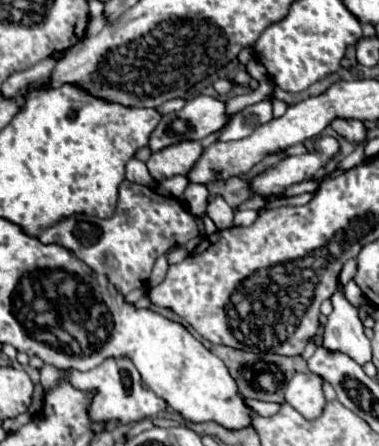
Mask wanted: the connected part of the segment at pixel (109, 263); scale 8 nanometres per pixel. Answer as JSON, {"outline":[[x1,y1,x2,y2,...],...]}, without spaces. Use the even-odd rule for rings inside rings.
{"outline":[[121,182,117,208,111,218,73,214,45,228,39,234,39,240,43,240,43,244,55,242,71,248,83,262,87,262,87,266,105,272,119,292,129,294,147,282,157,256,173,248,177,240,191,240,195,236,197,222,177,198,161,196,149,186]]}

